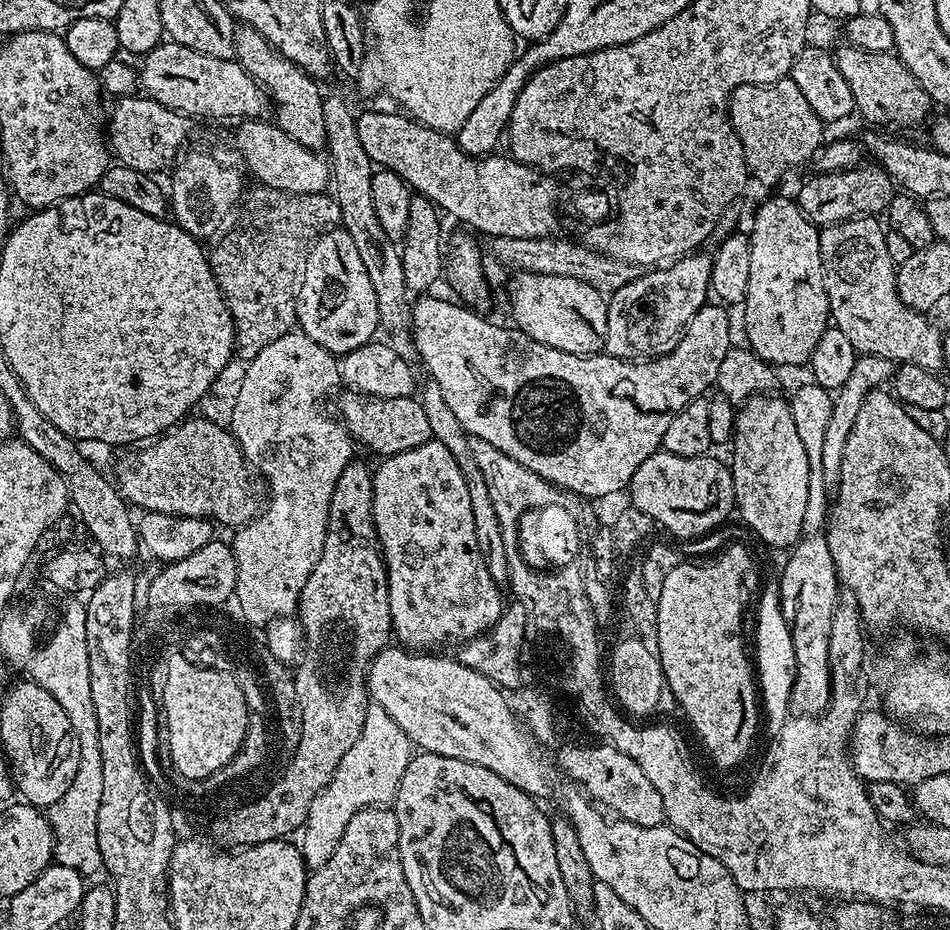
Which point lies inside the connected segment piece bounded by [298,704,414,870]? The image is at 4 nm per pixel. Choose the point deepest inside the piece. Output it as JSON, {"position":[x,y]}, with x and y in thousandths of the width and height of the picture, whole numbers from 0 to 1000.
{"position":[388,833]}

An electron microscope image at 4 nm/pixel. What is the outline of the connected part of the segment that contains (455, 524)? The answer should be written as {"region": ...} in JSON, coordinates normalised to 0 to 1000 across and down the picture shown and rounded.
{"region":[[[452,472],[442,480],[436,480],[435,483],[424,484],[422,487],[414,490],[405,490],[399,496],[401,498],[394,503],[392,508],[392,552],[394,553],[394,566],[396,567],[396,576],[400,580],[400,592],[404,596],[404,608],[408,614],[408,638],[411,639],[411,665],[413,666],[413,678],[416,687],[420,689],[426,698],[429,699],[467,699],[471,692],[483,695],[497,688],[500,684],[505,684],[508,680],[515,680],[516,676],[524,669],[528,657],[528,648],[526,649],[527,633],[520,626],[520,622],[516,622],[516,613],[512,613],[512,604],[507,600],[507,596],[503,591],[503,577],[499,575],[499,548],[495,548],[495,527],[491,527],[491,514],[486,514],[486,505],[482,503],[482,497],[478,497],[478,488],[474,488],[474,484],[460,473]]]}

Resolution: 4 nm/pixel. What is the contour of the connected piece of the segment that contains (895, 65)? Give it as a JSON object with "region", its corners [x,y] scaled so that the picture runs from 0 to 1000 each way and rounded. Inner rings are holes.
{"region":[[[887,51],[879,53],[880,70],[895,91],[895,101],[899,101],[900,119],[906,120],[918,132],[915,134],[940,133],[943,138],[960,138],[978,128],[977,119],[983,116],[981,108],[975,97],[971,97],[966,84],[954,75],[946,60],[939,56],[916,58],[916,54]]]}

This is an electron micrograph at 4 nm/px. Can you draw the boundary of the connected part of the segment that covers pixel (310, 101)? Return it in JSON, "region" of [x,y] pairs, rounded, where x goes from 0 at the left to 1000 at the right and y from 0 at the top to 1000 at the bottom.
{"region":[[[257,28],[248,37],[247,63],[253,66],[269,86],[284,101],[288,113],[288,131],[309,153],[318,153],[318,157],[337,161],[344,156],[343,126],[339,123],[339,110],[342,100],[332,85],[319,77],[309,67],[305,67],[297,57],[291,55],[272,32]]]}

